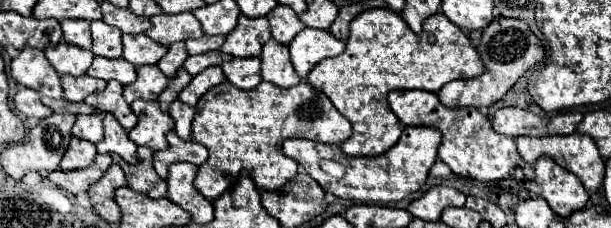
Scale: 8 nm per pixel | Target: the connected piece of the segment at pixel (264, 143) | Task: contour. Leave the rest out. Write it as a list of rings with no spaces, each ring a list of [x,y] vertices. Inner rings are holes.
[[[224,81],[212,87],[196,105],[192,137],[208,149],[208,159],[198,167],[194,187],[206,199],[214,201],[228,189],[228,181],[236,181],[238,173],[246,169],[260,191],[277,191],[296,175],[298,167],[294,159],[282,153],[284,139],[300,137],[342,145],[350,135],[350,121],[336,111],[324,93],[306,81],[300,81],[290,89],[262,81],[250,91],[238,89]]]

